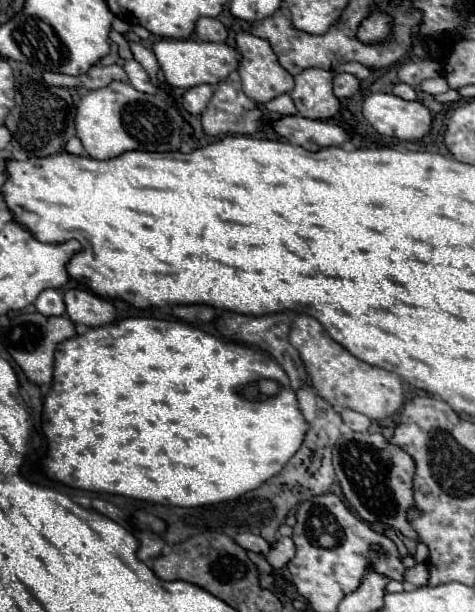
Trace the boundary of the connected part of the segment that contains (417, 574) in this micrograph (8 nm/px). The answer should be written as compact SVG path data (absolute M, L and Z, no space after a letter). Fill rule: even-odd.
M417 564L415 568L407 570L405 572L405 582L411 582L413 586L425 586L427 584L427 570L425 570L425 564Z

